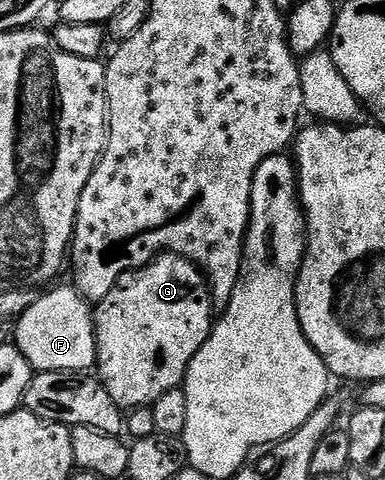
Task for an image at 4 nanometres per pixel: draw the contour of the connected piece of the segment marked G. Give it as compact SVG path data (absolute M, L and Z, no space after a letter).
M160 253L147 265L141 265L139 269L128 269L124 275L120 275L120 279L112 287L112 291L108 291L108 295L104 295L104 299L97 302L96 308L93 310L94 334L96 335L96 347L98 348L96 373L102 386L106 388L108 395L112 395L112 399L118 404L119 409L129 411L138 409L142 405L151 406L156 399L160 399L160 395L164 395L164 391L172 391L185 382L190 361L196 355L196 351L200 351L200 347L210 334L212 328L210 309L212 310L212 298L206 279L202 275L202 270L197 265L192 264L187 257L180 257L176 253Z

